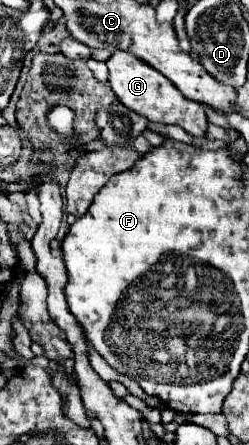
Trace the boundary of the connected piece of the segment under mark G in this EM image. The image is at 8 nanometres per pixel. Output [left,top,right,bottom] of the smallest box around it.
[106,51,206,137]

